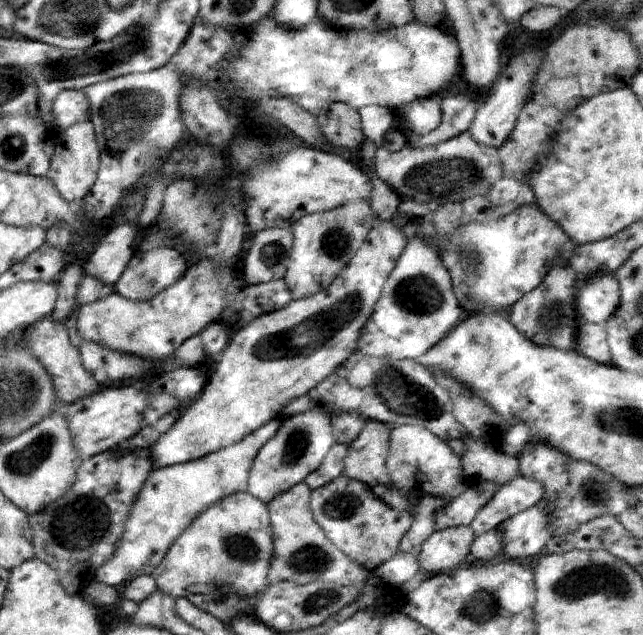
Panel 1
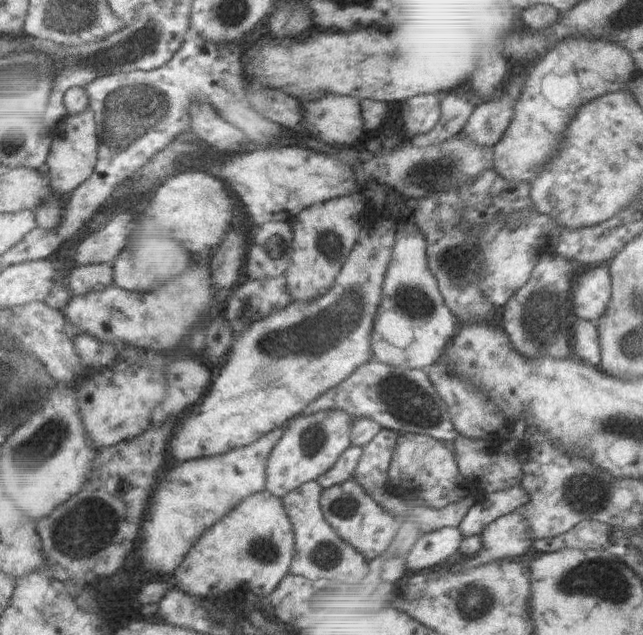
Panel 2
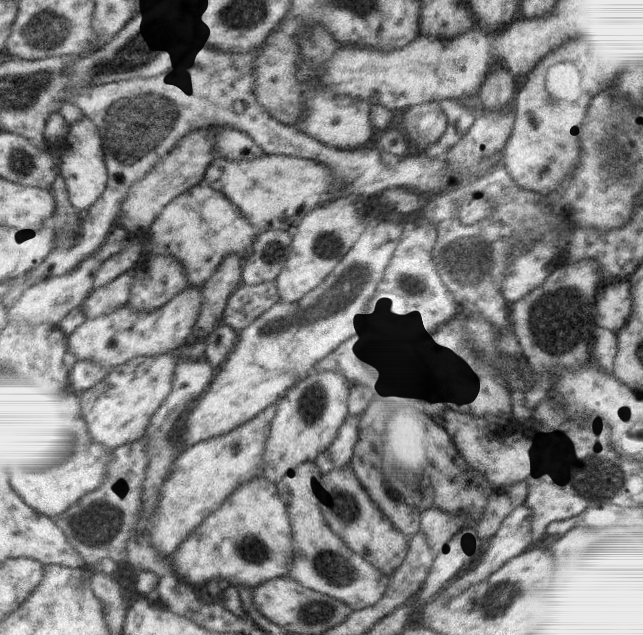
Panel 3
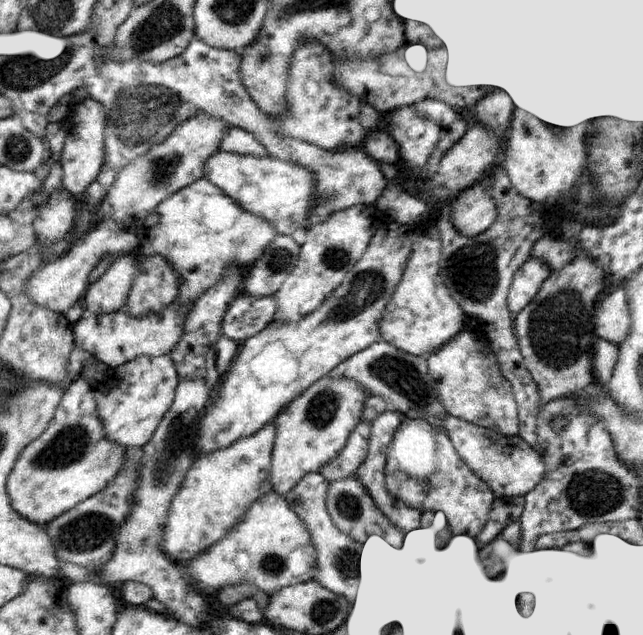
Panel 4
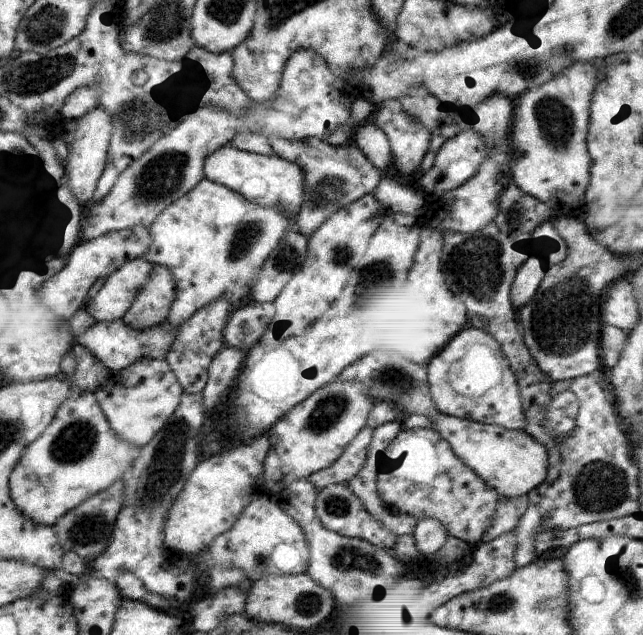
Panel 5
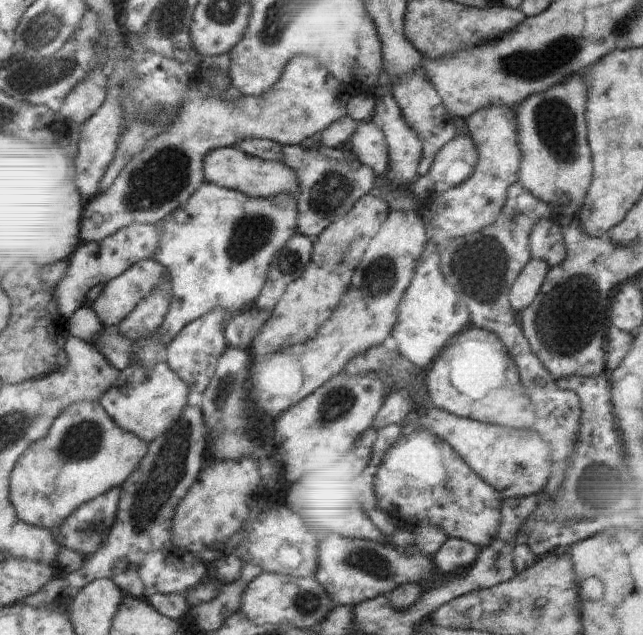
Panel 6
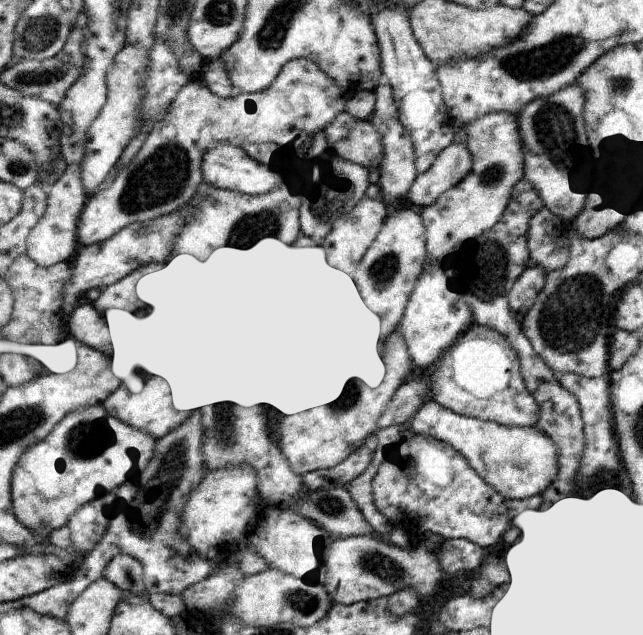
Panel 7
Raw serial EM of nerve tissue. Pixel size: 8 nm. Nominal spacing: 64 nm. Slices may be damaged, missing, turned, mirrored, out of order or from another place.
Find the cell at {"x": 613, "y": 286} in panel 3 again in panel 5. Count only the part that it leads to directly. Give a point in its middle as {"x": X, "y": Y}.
{"x": 622, "y": 310}

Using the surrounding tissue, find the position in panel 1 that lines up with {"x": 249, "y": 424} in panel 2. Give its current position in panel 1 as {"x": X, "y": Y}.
{"x": 239, "y": 426}

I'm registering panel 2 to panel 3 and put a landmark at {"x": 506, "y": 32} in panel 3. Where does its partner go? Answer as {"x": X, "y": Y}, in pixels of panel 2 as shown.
{"x": 503, "y": 33}

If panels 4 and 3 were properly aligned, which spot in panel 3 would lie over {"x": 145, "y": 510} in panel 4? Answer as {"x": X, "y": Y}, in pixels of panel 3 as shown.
{"x": 147, "y": 500}

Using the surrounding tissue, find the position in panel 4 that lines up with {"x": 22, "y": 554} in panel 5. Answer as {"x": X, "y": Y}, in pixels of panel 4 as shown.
{"x": 17, "y": 557}

